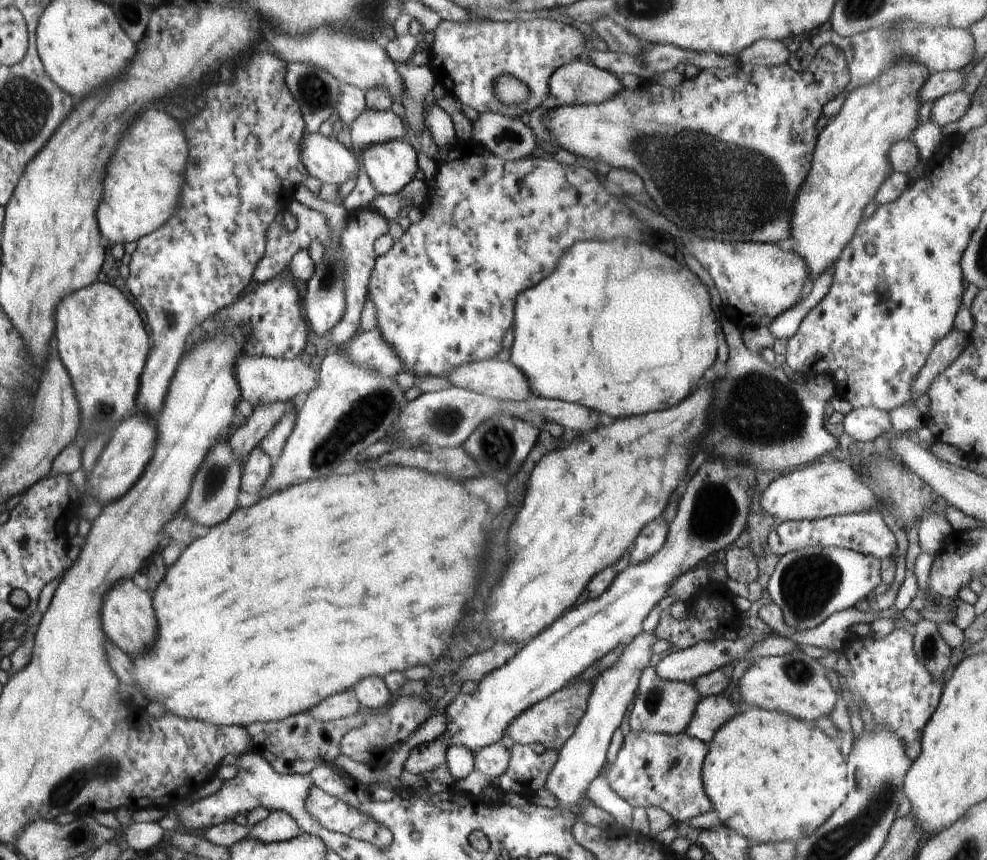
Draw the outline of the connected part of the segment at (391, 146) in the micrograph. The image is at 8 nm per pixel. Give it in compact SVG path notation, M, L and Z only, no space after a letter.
M404 140L368 146L360 152L362 167L381 195L394 195L415 178L419 155Z

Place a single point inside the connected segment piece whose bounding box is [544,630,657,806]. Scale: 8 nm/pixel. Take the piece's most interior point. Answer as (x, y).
(580, 760)

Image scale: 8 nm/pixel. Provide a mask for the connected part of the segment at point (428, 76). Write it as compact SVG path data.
M395 64L395 66L402 80L402 104L404 104L407 125L414 130L414 134L420 134L425 130L424 108L431 98L436 80L428 65Z

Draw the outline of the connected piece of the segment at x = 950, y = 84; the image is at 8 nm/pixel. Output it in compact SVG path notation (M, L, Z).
M959 70L929 73L924 86L920 89L920 103L938 100L941 96L959 91L964 86L964 78L968 74Z

